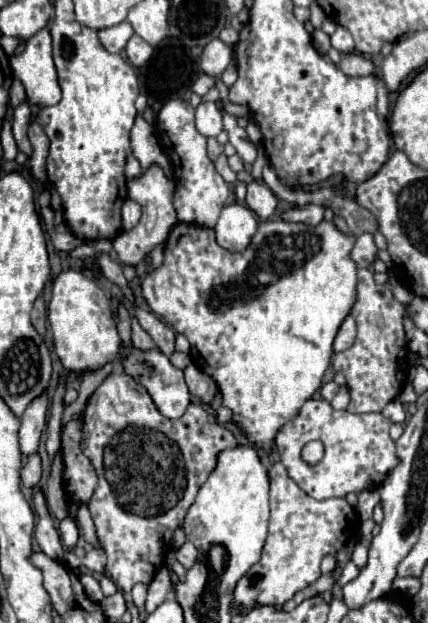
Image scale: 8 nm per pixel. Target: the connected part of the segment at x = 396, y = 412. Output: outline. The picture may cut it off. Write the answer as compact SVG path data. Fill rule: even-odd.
M391 401L385 409L383 409L383 415L393 421L393 423L403 423L407 419L407 413L405 413L405 407L399 403L399 401Z

